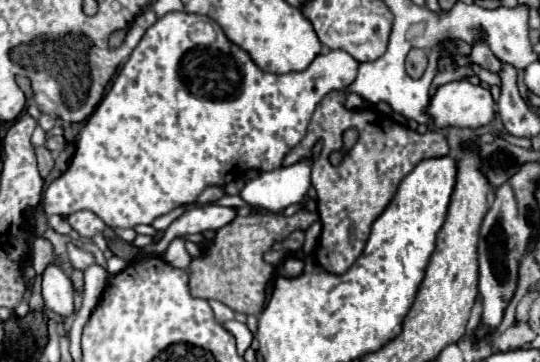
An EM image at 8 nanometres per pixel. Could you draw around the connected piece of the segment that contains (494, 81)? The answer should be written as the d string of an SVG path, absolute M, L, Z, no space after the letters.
M469 64L467 66L473 69L474 73L476 73L476 76L478 76L482 82L485 82L490 86L492 85L496 85L498 87L501 86L500 77L496 73L487 71L475 64Z

